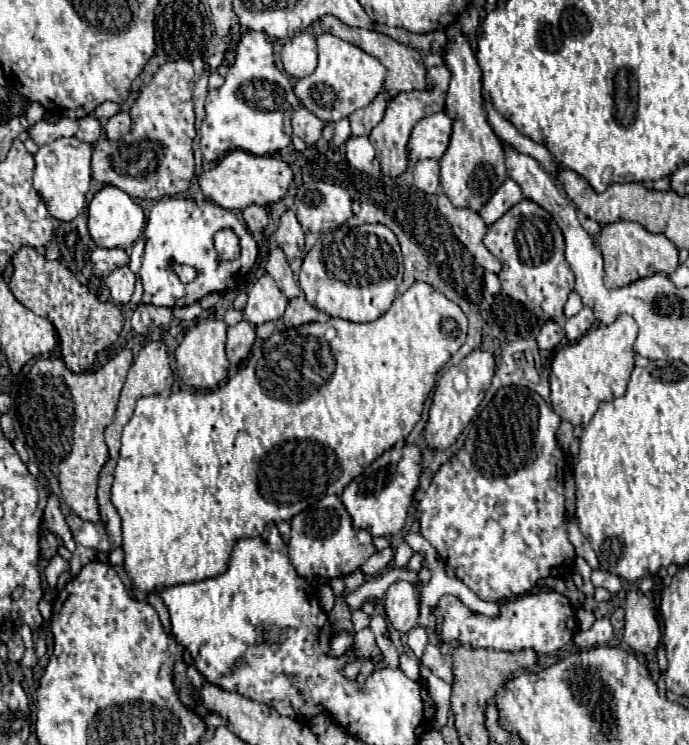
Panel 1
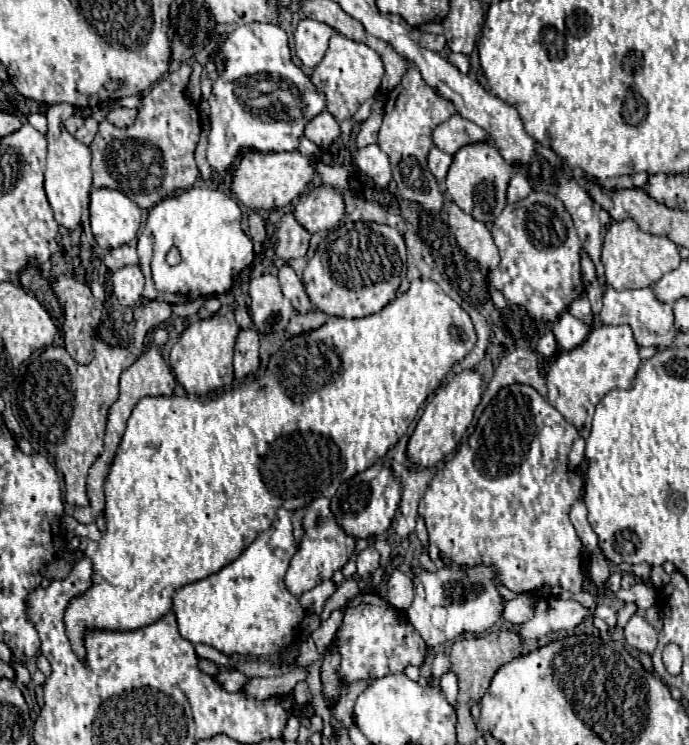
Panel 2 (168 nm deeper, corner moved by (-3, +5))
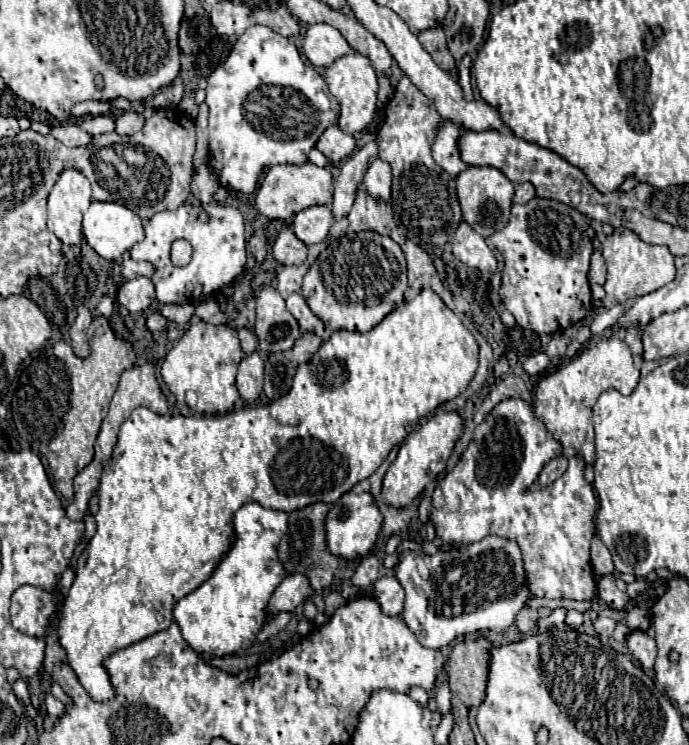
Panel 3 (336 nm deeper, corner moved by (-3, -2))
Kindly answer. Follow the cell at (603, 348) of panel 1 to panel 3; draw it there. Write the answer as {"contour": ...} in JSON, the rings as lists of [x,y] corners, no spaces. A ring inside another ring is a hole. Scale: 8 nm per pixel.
{"contour":[[[620,337],[600,339],[596,345],[584,349],[570,361],[566,361],[556,373],[542,379],[534,393],[534,411],[546,423],[548,431],[562,443],[564,455],[580,453],[588,465],[594,463],[594,427],[592,409],[600,393],[618,389],[622,395],[630,395],[640,381],[640,369],[628,345]]]}

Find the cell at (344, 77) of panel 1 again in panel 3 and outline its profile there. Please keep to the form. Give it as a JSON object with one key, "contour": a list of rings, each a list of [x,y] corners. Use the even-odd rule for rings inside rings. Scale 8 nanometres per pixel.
{"contour":[[[358,51],[348,53],[346,57],[336,59],[330,67],[326,67],[324,73],[324,81],[330,89],[330,93],[336,97],[336,101],[340,103],[340,119],[338,119],[338,127],[344,133],[358,133],[362,131],[374,117],[374,109],[376,109],[376,91],[378,91],[378,83],[376,83],[376,71],[370,63],[370,59]]]}

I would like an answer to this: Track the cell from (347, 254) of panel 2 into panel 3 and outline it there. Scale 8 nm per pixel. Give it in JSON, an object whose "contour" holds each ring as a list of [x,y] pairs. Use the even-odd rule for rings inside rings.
{"contour":[[[346,233],[328,243],[314,265],[304,275],[302,295],[312,313],[332,331],[370,331],[390,311],[394,311],[406,291],[406,259],[400,245],[380,233]]]}

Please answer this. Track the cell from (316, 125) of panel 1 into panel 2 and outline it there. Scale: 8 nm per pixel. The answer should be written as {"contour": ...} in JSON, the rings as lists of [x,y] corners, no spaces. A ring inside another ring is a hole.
{"contour":[[[322,112],[318,114],[318,118],[314,118],[304,132],[306,138],[310,138],[314,144],[318,144],[320,148],[328,148],[338,136],[340,136],[340,126],[334,120],[334,116],[330,112]]]}

